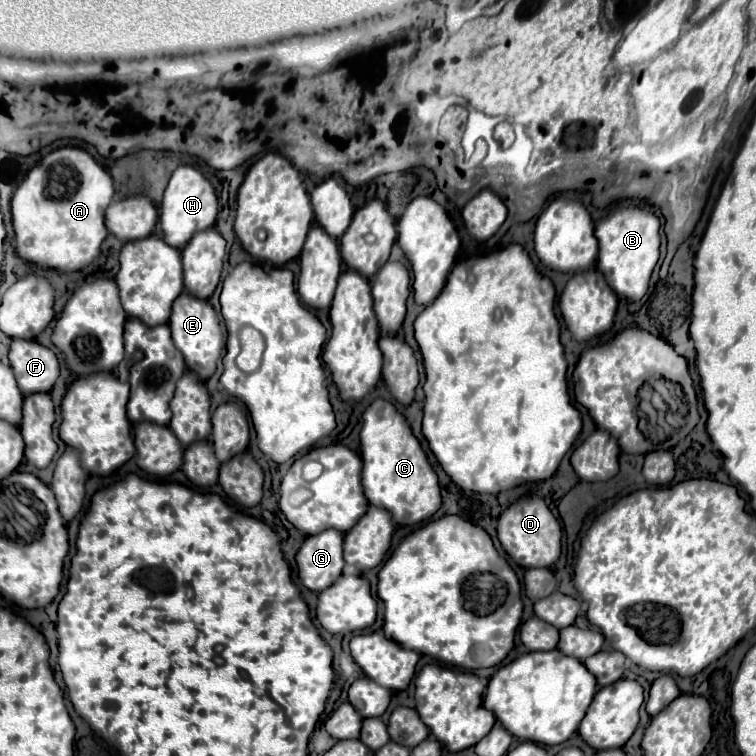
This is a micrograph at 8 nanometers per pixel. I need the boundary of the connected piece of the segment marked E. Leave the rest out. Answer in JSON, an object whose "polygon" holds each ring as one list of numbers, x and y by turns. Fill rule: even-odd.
{"polygon":[[179,294,177,300,173,302,169,328,171,328,171,338,177,346,177,350,185,356,187,368,193,370,201,380,207,380,215,372,215,364,227,342,227,330,225,330,223,322,219,320,217,312,213,310,211,302,193,300,193,296]]}

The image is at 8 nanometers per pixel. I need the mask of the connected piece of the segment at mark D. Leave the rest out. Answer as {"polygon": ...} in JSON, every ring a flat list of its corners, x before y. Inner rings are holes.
{"polygon":[[541,496,519,498,497,518,497,536,503,550,521,568,547,568,559,558,561,526]]}

